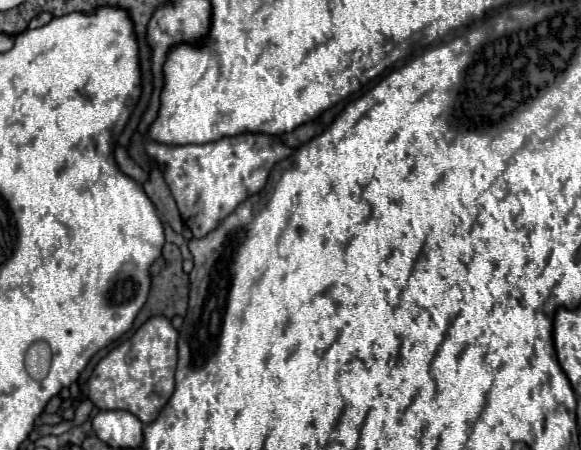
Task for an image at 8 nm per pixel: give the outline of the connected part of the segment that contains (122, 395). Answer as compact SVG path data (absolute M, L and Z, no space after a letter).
M150 317L132 337L114 347L88 379L88 399L102 411L122 409L136 415L144 425L154 421L174 391L178 331L162 317Z

